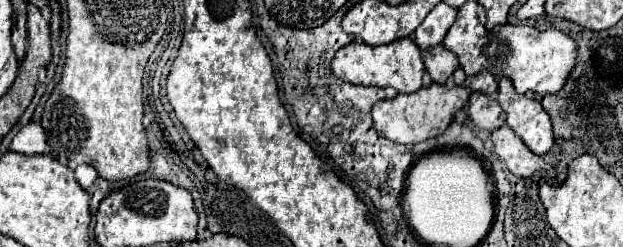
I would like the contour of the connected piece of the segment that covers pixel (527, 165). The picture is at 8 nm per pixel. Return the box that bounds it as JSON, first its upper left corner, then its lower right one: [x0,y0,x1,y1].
[491,125,545,177]

